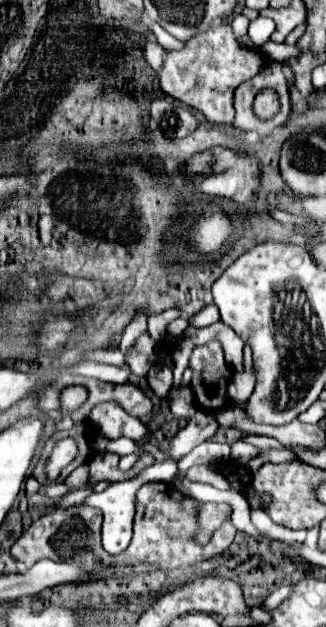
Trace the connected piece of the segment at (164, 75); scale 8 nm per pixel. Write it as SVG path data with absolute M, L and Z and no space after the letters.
M222 22L220 26L206 30L204 36L198 34L196 38L186 40L184 50L166 50L160 70L160 88L168 96L200 110L212 126L230 124L234 120L232 94L236 86L256 76L264 62L266 60L260 52L240 48L234 40L230 24Z

